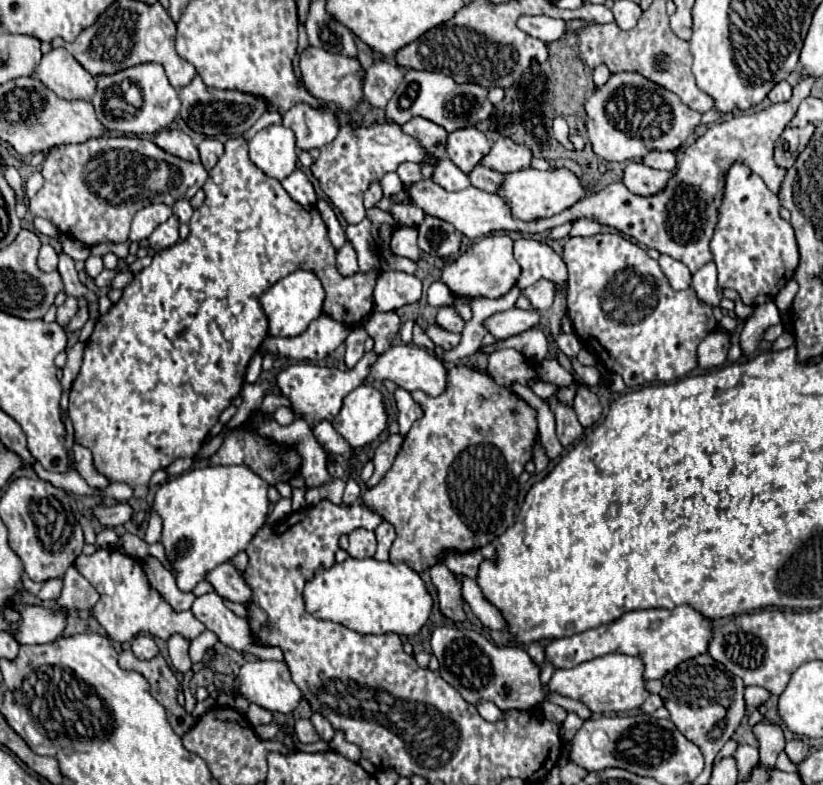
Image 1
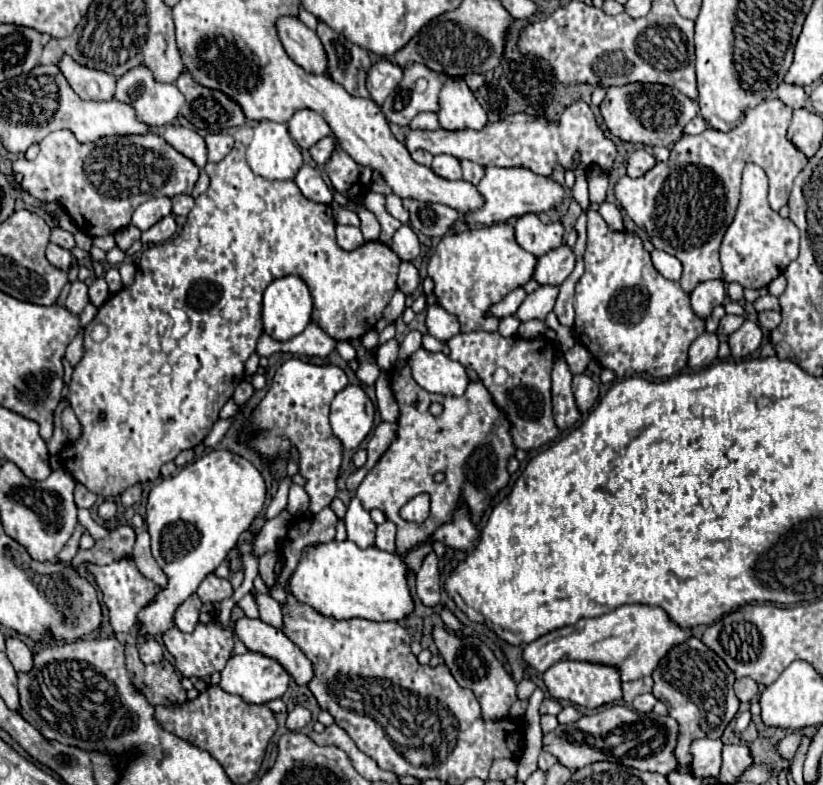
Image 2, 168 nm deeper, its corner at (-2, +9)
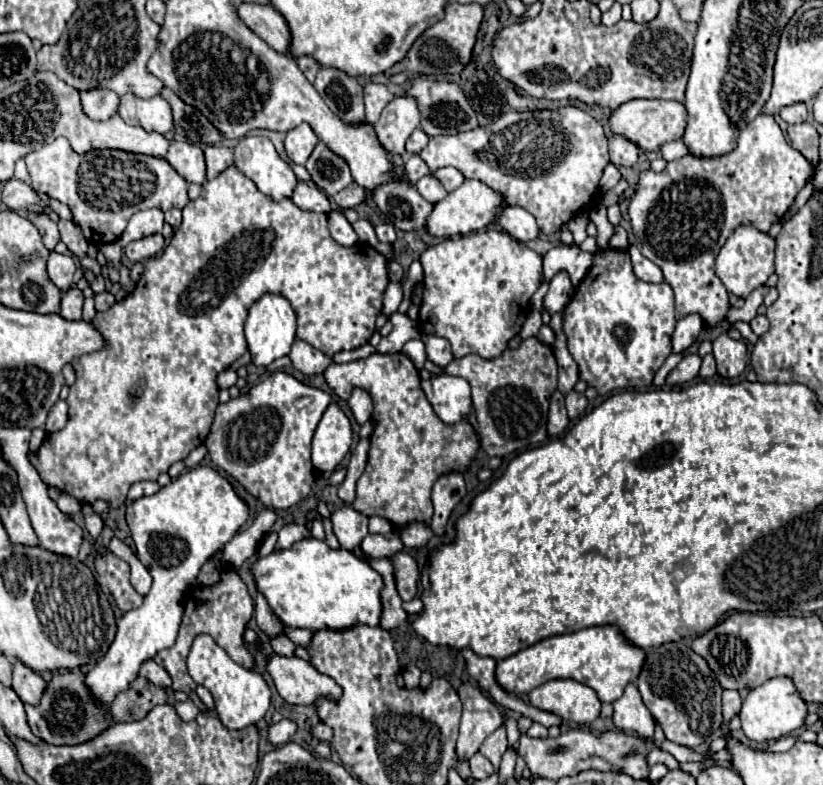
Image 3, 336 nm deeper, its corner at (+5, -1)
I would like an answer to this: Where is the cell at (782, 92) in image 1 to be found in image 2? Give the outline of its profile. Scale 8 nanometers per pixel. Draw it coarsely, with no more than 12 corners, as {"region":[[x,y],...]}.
{"region":[[778,86],[778,98],[790,108],[806,104],[800,86]]}

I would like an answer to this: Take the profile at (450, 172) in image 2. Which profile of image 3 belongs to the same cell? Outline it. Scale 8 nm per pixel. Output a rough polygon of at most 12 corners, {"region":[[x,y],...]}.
{"region":[[433,174],[417,180],[415,188],[429,202],[439,202],[447,190]]}

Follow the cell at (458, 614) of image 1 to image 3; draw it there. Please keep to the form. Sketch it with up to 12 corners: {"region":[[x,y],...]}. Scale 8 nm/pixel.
{"region":[[407,552],[393,558],[401,600],[417,596],[419,566]]}

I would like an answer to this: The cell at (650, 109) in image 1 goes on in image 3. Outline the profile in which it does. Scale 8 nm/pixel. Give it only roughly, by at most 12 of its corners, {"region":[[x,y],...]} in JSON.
{"region":[[629,100],[609,128],[645,152],[679,140],[685,106],[669,100]]}

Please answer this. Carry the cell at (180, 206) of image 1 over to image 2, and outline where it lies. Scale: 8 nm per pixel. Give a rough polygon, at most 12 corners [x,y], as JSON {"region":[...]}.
{"region":[[174,196],[172,212],[186,216],[194,206],[192,196]]}

